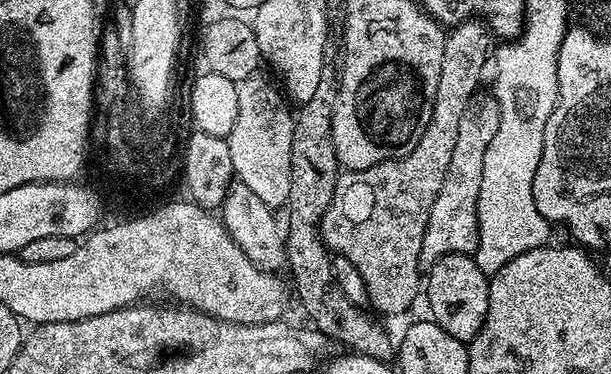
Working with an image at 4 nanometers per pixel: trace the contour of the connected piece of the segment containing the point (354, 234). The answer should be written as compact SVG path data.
M480 21L460 23L449 30L444 40L442 57L442 77L438 79L438 93L432 106L432 120L418 136L418 142L406 157L387 159L370 169L361 171L345 170L336 180L334 197L320 222L320 235L329 251L339 258L352 263L361 274L369 296L384 299L380 311L384 315L400 315L422 291L422 241L426 237L426 225L430 221L430 211L442 181L446 181L446 169L450 169L450 156L454 154L454 144L458 141L458 124L466 113L469 103L477 94L476 86L484 75L484 66L490 63L490 48L494 39L487 26Z

